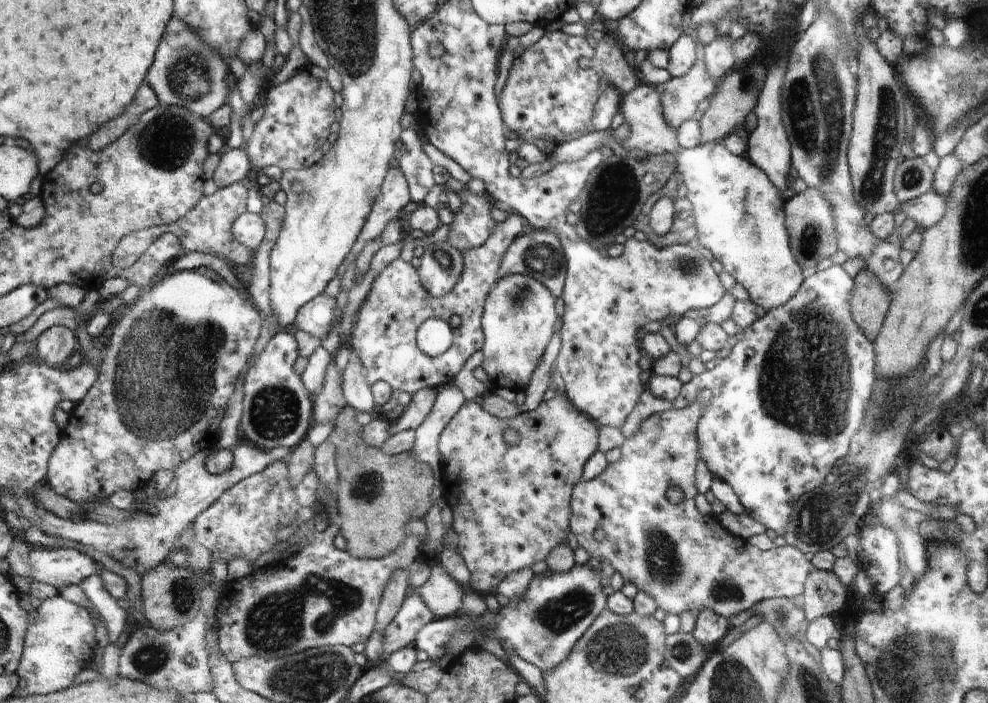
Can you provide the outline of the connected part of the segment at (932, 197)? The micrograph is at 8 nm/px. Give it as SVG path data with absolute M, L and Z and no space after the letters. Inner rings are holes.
M932 190L908 200L908 202L898 202L895 212L904 212L905 218L912 218L916 222L918 229L926 230L937 224L947 210L946 198Z

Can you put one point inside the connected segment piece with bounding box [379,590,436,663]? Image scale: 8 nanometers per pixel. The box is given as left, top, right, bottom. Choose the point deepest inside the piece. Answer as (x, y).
(413, 614)

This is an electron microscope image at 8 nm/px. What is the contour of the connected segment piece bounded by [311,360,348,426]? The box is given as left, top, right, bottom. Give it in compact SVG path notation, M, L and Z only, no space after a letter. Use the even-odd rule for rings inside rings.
M333 360L326 370L326 378L322 392L318 396L313 396L315 401L315 414L313 416L313 426L315 423L334 423L334 418L341 415L342 408L348 405L345 400L344 390L341 388L342 374L338 372Z

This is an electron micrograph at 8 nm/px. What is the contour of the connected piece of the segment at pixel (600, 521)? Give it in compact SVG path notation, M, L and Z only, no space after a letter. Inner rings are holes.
M702 391L701 398L698 400L693 400L693 403L689 407L677 410L666 410L665 412L658 412L653 414L642 421L640 428L636 434L625 439L620 446L622 456L619 460L613 463L609 463L605 472L602 472L601 476L597 479L592 478L592 480L581 480L573 488L572 495L572 518L569 520L569 528L574 533L578 540L578 548L584 548L588 552L588 556L599 558L601 561L606 560L609 565L614 569L614 572L619 572L622 576L624 582L630 582L637 587L638 592L646 592L648 596L654 598L656 606L659 610L665 612L665 614L676 614L680 615L682 612L691 612L693 614L698 614L699 612L705 610L712 610L714 614L726 618L726 622L730 622L732 616L737 615L740 612L752 608L756 604L760 603L765 599L772 599L777 597L783 597L792 600L793 597L802 595L805 592L805 583L809 579L809 576L815 570L810 562L809 557L801 552L800 549L796 549L791 545L782 547L773 547L768 551L759 550L757 547L752 546L746 540L740 540L740 538L734 538L730 536L728 540L728 532L722 530L722 538L720 538L720 530L716 534L712 534L712 518L702 518L702 524L700 524L700 512L698 508L694 506L694 480L696 480L696 462L698 462L698 452L696 450L700 449L700 446L696 444L696 424L699 424L702 417L702 408L708 404L708 398L710 398L709 391ZM679 487L682 490L683 500L678 504L671 504L666 496L666 492L669 488Z

